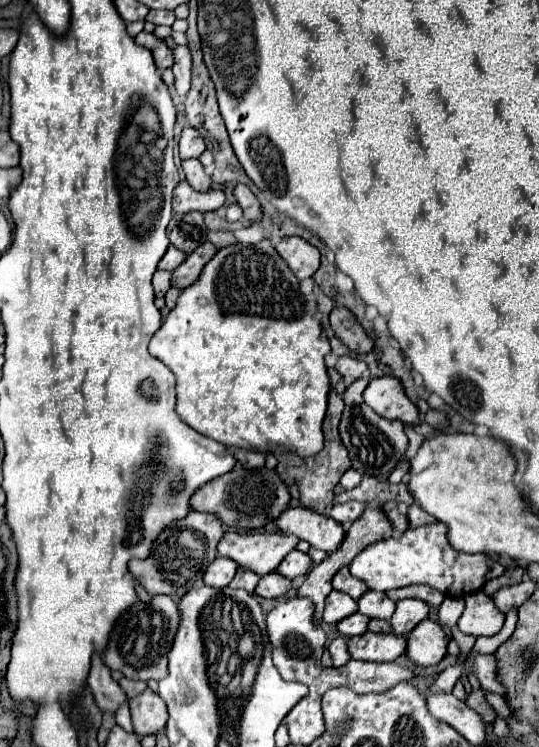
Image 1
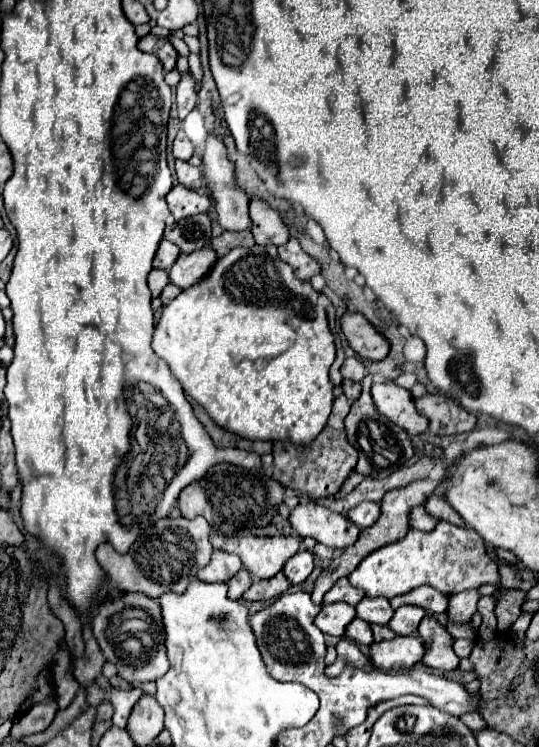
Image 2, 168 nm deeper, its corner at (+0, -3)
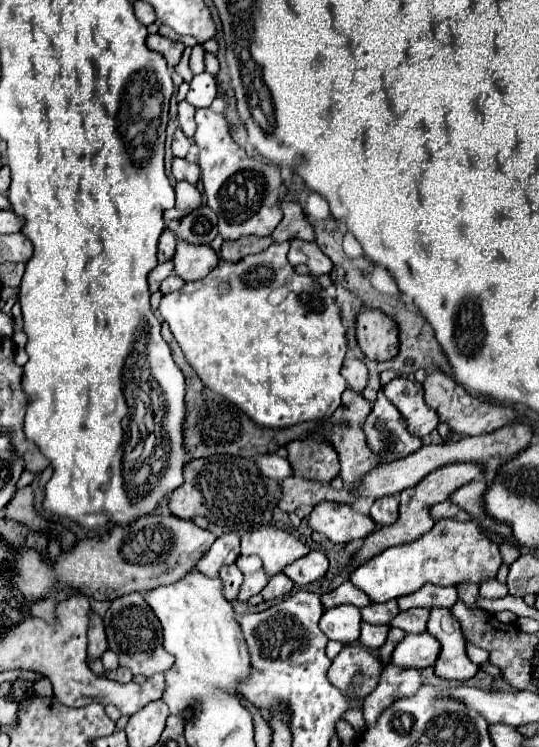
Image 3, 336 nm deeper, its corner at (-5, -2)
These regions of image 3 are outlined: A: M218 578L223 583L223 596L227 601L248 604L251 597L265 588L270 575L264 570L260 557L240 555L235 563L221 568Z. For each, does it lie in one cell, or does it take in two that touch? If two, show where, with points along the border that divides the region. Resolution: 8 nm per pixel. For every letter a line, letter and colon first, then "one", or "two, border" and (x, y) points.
A: two, border (235, 563), (242, 575), (236, 599)

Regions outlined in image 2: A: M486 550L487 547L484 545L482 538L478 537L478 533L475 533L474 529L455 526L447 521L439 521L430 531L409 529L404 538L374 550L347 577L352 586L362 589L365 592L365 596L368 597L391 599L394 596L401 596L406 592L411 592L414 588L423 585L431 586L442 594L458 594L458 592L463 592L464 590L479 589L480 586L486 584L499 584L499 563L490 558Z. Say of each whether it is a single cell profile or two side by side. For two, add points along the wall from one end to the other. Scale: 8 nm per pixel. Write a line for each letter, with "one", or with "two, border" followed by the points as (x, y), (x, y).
A: one

